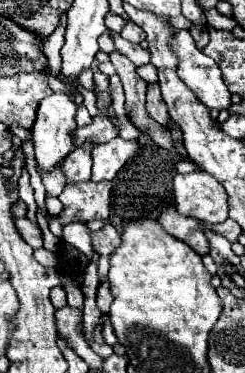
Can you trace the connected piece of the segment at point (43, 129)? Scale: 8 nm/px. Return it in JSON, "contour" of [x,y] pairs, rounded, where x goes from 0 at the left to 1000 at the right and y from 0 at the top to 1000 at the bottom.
{"contour":[[[216,249],[208,260],[176,265],[151,298],[151,324],[127,346],[135,357],[135,394],[143,394],[143,448],[159,464],[200,464],[208,453],[224,453],[224,442],[257,437],[257,426],[306,399],[290,357],[314,340],[306,335],[306,298],[314,282],[298,276],[290,255],[249,255],[249,249]]]}

